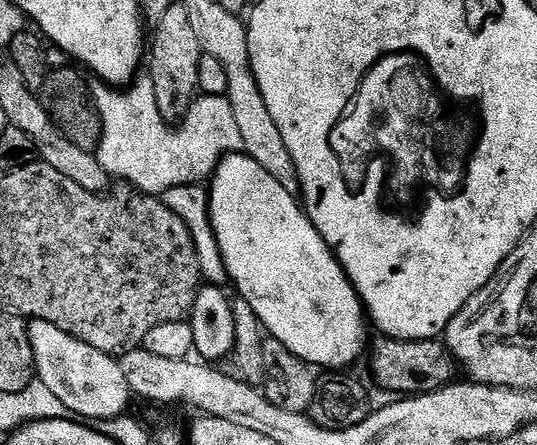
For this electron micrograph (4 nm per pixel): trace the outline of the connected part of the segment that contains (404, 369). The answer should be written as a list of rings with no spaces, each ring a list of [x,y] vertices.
[[[378,338],[378,341],[373,341],[372,351],[369,353],[370,356],[370,372],[374,375],[374,380],[383,388],[386,392],[395,392],[393,395],[398,398],[413,398],[415,396],[423,396],[429,392],[438,392],[441,388],[449,388],[452,381],[455,379],[454,376],[457,372],[460,372],[460,365],[452,351],[451,345],[449,343],[441,344],[443,341],[441,339],[435,338],[433,340],[395,340],[393,338]]]

